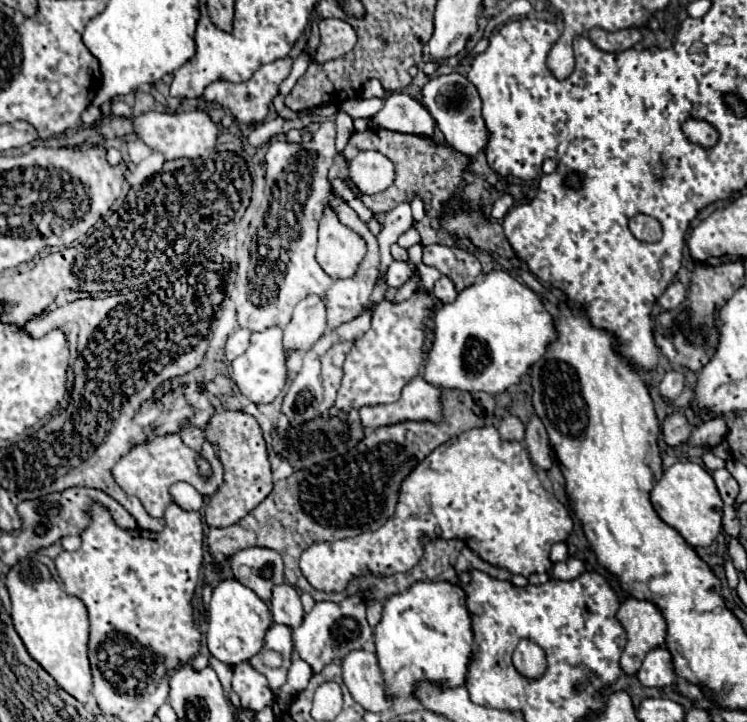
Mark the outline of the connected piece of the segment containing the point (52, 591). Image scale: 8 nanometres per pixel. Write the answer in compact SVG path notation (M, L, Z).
M17 561L7 577L5 577L11 603L13 603L13 625L23 639L29 655L65 689L69 695L81 703L89 701L93 679L91 667L87 659L87 643L89 643L89 619L85 605L67 595L55 579L41 577L35 581L35 569L27 569L27 561Z

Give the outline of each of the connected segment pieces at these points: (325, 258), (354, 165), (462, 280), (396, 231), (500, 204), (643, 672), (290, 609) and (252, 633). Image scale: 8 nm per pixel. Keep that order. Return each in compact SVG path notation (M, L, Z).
M325 209L319 223L317 261L331 277L353 277L359 261L365 257L365 241L341 225L333 209Z
M359 151L357 157L347 165L343 155L335 155L329 177L351 177L361 193L385 191L395 181L395 165L379 151Z
M437 243L425 245L423 261L431 267L437 267L441 275L447 275L455 283L457 293L473 285L477 275L481 273L481 263L477 261L477 257L459 247L447 247Z
M401 203L401 205L397 205L395 209L391 209L387 213L375 213L373 217L381 225L381 233L379 233L377 241L379 241L379 247L381 247L379 275L383 277L387 273L387 267L393 261L389 247L397 241L397 237L401 233L405 233L409 227L413 227L413 217L411 217L411 207L407 203Z
M505 193L505 195L501 195L501 197L499 197L499 199L493 203L491 217L499 221L499 219L503 219L503 215L505 215L505 213L507 213L511 207L513 207L513 197Z
M657 647L647 653L641 669L637 671L637 679L643 687L667 687L679 681L671 667L671 653L665 647Z
M287 583L275 585L273 595L271 595L271 613L273 613L275 623L287 625L291 629L299 627L305 613L303 613L297 589Z
M223 579L213 589L211 607L209 607L209 629L207 629L207 647L213 657L227 665L237 665L251 659L263 647L263 633L271 625L271 613L267 605L237 579Z

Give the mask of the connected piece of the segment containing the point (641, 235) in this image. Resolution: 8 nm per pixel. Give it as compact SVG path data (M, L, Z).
M635 215L629 221L629 229L637 239L647 241L647 243L655 243L661 239L661 225L657 219L649 215Z

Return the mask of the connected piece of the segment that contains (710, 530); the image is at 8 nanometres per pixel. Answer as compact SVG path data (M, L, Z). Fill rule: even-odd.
M691 461L673 463L653 487L651 503L657 515L667 525L677 529L683 535L683 539L693 547L709 547L721 531L723 499L715 487L711 473L699 463Z

